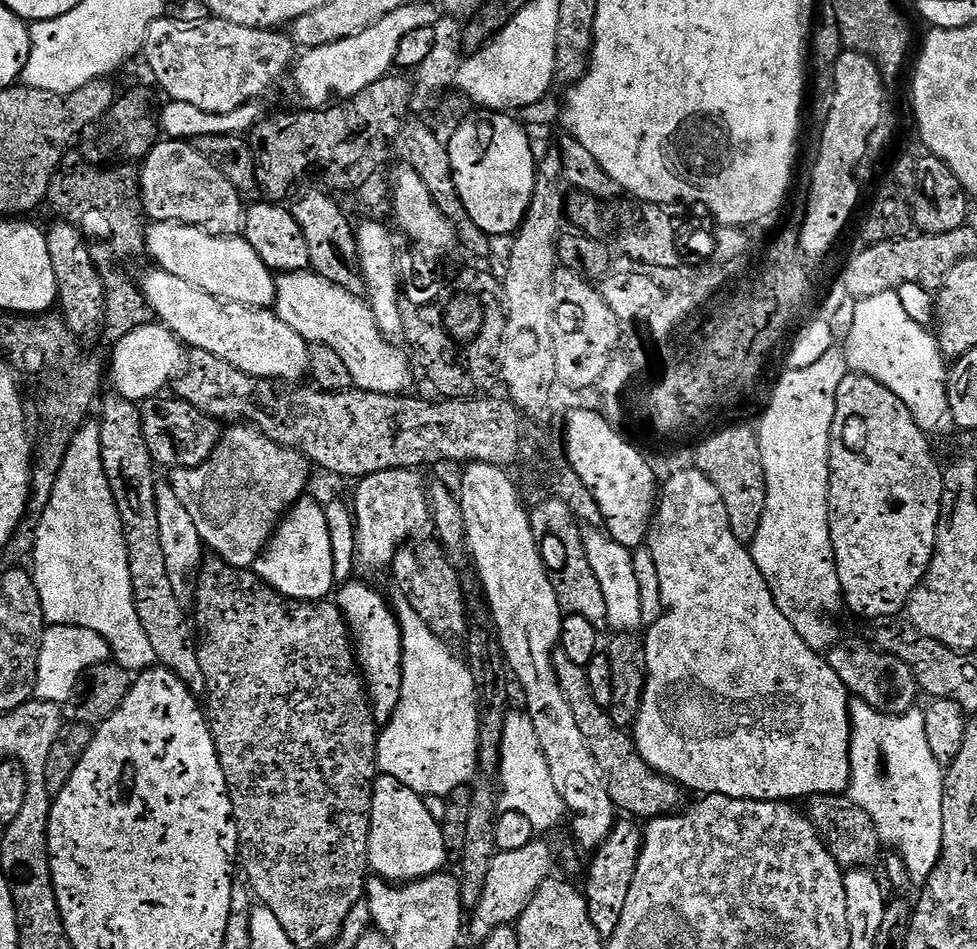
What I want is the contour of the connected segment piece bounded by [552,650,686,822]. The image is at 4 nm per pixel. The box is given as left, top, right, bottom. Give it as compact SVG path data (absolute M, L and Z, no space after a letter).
M559 650L552 656L552 661L558 682L562 686L562 694L566 694L566 702L570 702L574 718L578 718L578 730L582 730L582 738L586 738L590 754L594 754L594 762L600 767L600 773L608 783L608 793L617 809L629 817L639 818L644 822L681 811L686 804L685 789L670 778L654 771L636 751L633 737L625 729L619 728L608 717L607 711L602 706L598 706L590 688L586 668L576 665L565 652Z

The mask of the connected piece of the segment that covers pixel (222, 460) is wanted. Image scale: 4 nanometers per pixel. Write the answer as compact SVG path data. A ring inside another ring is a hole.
M236 422L223 429L214 454L210 454L202 466L175 469L171 473L170 483L174 494L178 494L178 499L182 501L182 506L186 506L190 518L194 518L194 526L198 526L198 534L204 540L205 549L230 566L251 569L276 533L276 526L284 513L305 495L308 468L310 461L304 453L297 452L295 448L284 448L253 424Z

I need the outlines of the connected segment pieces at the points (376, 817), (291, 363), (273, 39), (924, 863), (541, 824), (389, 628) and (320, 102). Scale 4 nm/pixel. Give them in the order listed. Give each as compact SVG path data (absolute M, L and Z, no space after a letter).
M377 775L372 786L372 825L368 835L368 866L379 879L411 882L435 876L448 860L442 824L426 810L424 797L393 776Z
M159 268L150 270L152 271L145 276L143 282L140 282L141 292L153 315L171 329L181 344L189 349L206 350L206 354L215 354L217 358L230 362L230 366L238 366L238 370L251 376L261 376L263 380L300 382L303 381L300 379L308 376L308 341L302 338L302 334L298 334L298 330L282 322L273 309L252 308L220 300L214 295L206 294L200 287L190 286L190 282L183 281L168 271Z
M161 18L150 26L144 43L143 59L148 59L148 68L154 79L160 83L162 91L169 101L190 102L198 110L214 114L226 114L238 110L238 106L259 101L263 92L268 92L272 84L285 79L286 73L294 64L294 45L287 35L280 30L266 28L247 28L234 22L209 18L201 24L187 24L171 18Z
M853 699L850 704L852 714L852 741L850 742L850 782L846 793L874 822L881 841L888 844L906 862L910 878L923 882L930 878L934 866L942 854L942 794L944 793L945 769L930 754L926 742L926 730L918 726L912 714L888 715L870 707L867 702Z
M512 710L508 713L500 747L498 780L504 783L504 789L499 789L498 792L499 811L526 814L537 833L544 834L543 832L558 827L560 819L566 816L564 800L558 794L558 786L554 786L554 778L550 778L550 766L538 742L534 722L528 717L527 711Z
M352 578L343 585L340 593L334 596L344 621L352 637L359 671L364 677L364 686L368 690L368 701L372 704L372 713L377 725L387 724L388 719L400 701L402 694L402 632L400 621L391 603L384 601L380 592L375 592L368 584Z
M414 2L410 6L394 10L392 14L386 14L386 18L362 30L362 34L354 34L333 44L301 51L290 72L290 80L292 76L296 83L296 92L304 103L301 105L315 110L331 105L334 98L347 98L366 90L366 86L374 86L374 82L393 71L398 42L402 42L402 38L406 38L406 34L414 30L433 27L439 16L442 16L442 12L435 3Z

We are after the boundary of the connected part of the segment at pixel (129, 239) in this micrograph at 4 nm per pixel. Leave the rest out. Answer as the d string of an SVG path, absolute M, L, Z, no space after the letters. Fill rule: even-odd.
M100 166L104 168L80 168L77 172L68 172L49 188L47 203L52 203L56 216L61 221L68 221L80 229L89 241L105 240L120 256L136 256L145 251L144 233L146 231L146 213L140 197L140 174L135 167L112 168L116 166Z

